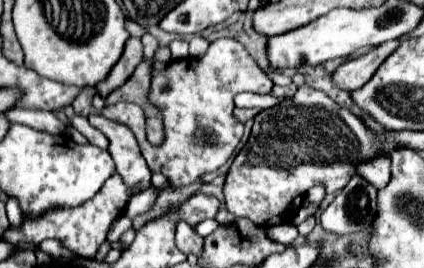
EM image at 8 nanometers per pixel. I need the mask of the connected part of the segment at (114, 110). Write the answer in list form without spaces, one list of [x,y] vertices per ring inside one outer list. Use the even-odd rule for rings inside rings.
[[[223,37],[213,41],[201,59],[171,61],[163,71],[153,69],[149,97],[163,111],[165,141],[161,147],[153,147],[145,139],[145,113],[137,103],[107,105],[103,115],[133,129],[151,171],[163,173],[173,185],[189,185],[203,173],[219,169],[243,137],[243,123],[233,117],[233,97],[241,91],[271,93],[271,87],[273,81],[259,69],[243,45]]]

